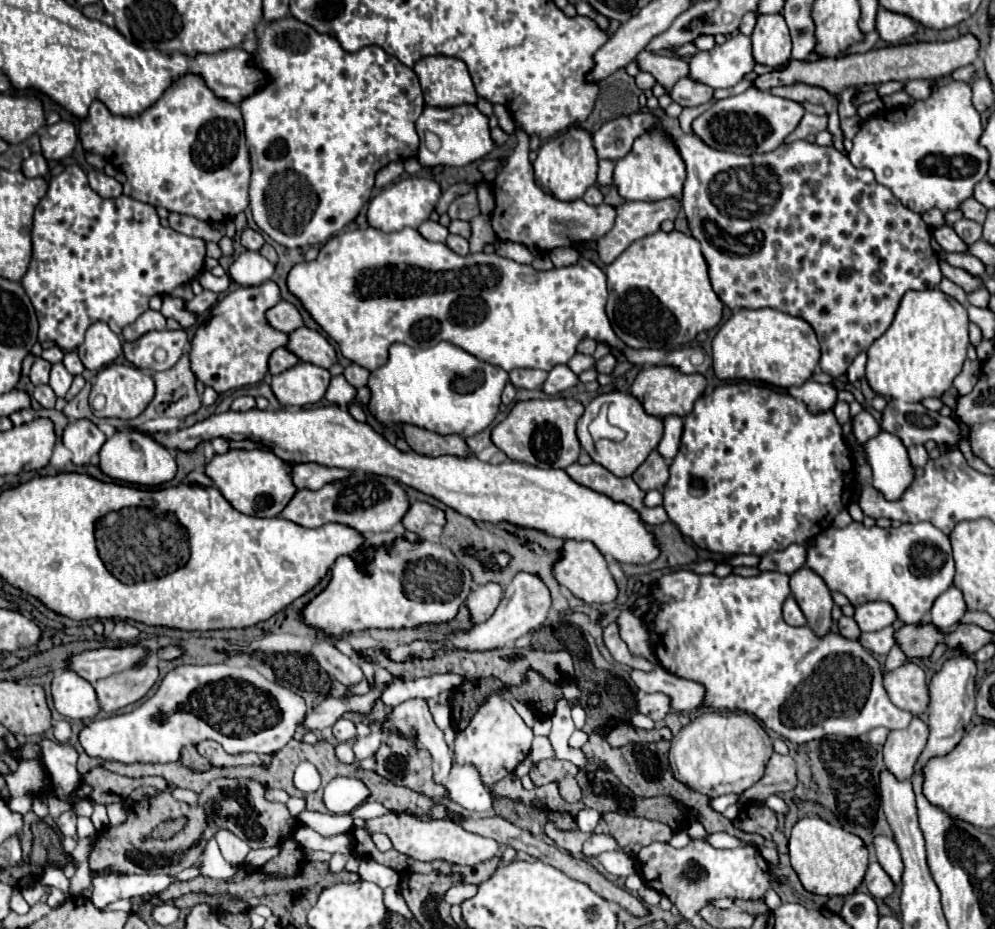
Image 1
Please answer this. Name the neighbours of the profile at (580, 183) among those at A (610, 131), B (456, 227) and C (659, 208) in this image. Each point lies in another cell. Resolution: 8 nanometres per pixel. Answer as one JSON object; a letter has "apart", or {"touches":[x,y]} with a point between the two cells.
{"A":{"touches":[593,147]},"B":"apart","C":"apart"}

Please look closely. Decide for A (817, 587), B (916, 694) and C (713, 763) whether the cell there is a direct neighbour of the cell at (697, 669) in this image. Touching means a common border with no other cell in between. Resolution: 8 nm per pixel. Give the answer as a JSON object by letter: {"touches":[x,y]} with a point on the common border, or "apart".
{"A":{"touches":[789,584]},"B":{"touches":[891,700]},"C":{"touches":[743,712]}}

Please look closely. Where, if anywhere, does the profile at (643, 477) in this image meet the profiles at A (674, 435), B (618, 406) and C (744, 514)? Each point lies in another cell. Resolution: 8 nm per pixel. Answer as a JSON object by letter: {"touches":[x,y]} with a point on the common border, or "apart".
{"A":{"touches":[662,456]},"B":{"touches":[643,461]},"C":{"touches":[668,477]}}

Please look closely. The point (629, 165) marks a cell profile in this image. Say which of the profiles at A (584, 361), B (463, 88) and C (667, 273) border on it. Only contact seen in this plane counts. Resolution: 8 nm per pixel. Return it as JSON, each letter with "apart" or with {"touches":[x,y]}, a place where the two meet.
{"A":"apart","B":"apart","C":"apart"}

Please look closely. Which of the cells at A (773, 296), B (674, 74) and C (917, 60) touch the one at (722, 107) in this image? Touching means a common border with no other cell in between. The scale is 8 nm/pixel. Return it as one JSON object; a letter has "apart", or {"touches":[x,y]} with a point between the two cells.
{"A":{"touches":[731,151]},"B":"apart","C":{"touches":[760,88]}}

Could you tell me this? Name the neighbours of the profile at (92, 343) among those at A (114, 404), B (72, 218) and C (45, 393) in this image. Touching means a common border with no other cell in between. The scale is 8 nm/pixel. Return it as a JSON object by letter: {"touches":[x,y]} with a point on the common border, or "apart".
{"A":{"touches":[105,366]},"B":{"touches":[96,322]},"C":"apart"}

